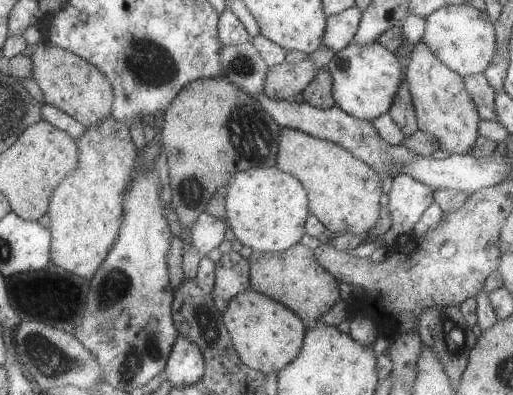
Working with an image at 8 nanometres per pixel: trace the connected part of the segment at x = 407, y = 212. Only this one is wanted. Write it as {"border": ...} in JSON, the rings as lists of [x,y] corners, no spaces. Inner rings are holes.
{"border":[[[399,174],[394,177],[391,190],[387,194],[389,198],[387,206],[390,208],[388,232],[380,238],[374,238],[374,242],[361,243],[348,251],[348,254],[358,258],[369,258],[370,254],[380,247],[381,242],[390,246],[400,238],[408,240],[408,236],[413,234],[414,224],[418,222],[424,210],[432,204],[432,192],[434,189],[430,186],[417,182],[410,176]]]}

